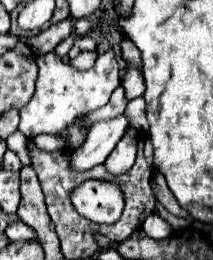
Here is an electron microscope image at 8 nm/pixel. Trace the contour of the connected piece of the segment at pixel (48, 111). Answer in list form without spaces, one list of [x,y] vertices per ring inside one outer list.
[[[106,50],[104,54],[100,54],[96,64],[86,72],[76,70],[74,66],[62,62],[60,56],[56,56],[54,52],[38,56],[38,68],[40,72],[36,80],[36,92],[30,104],[22,108],[20,126],[18,126],[18,130],[28,140],[32,140],[38,134],[54,134],[54,136],[64,134],[66,128],[78,116],[84,116],[96,108],[106,106],[110,100],[110,94],[120,86],[120,68],[112,50]]]

